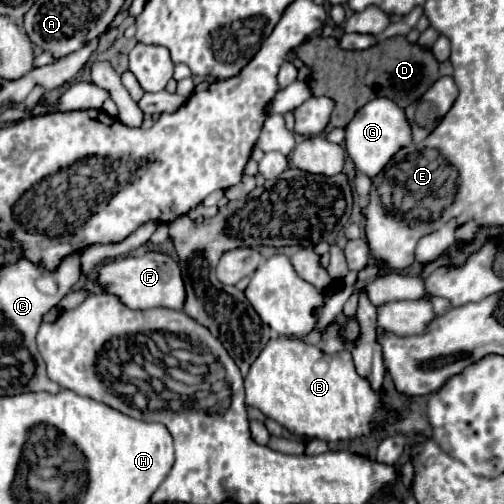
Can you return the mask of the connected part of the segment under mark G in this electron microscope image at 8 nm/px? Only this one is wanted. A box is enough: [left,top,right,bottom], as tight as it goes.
[346,97,412,179]

